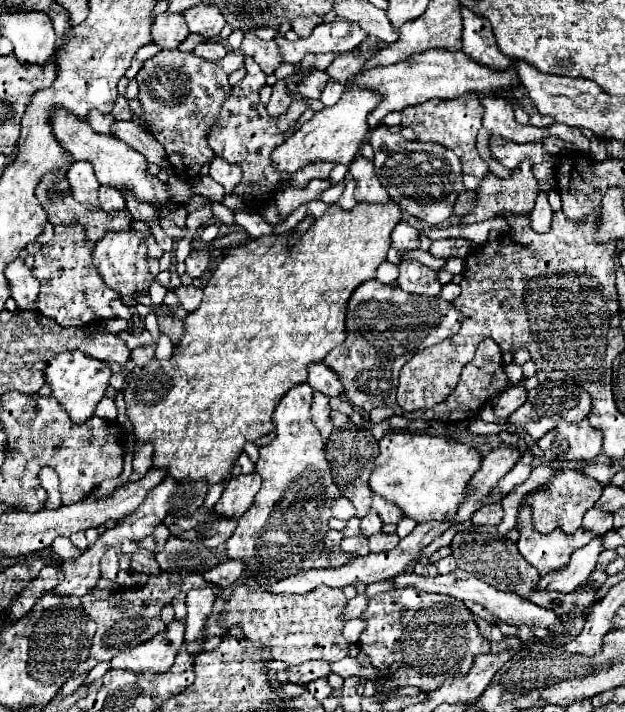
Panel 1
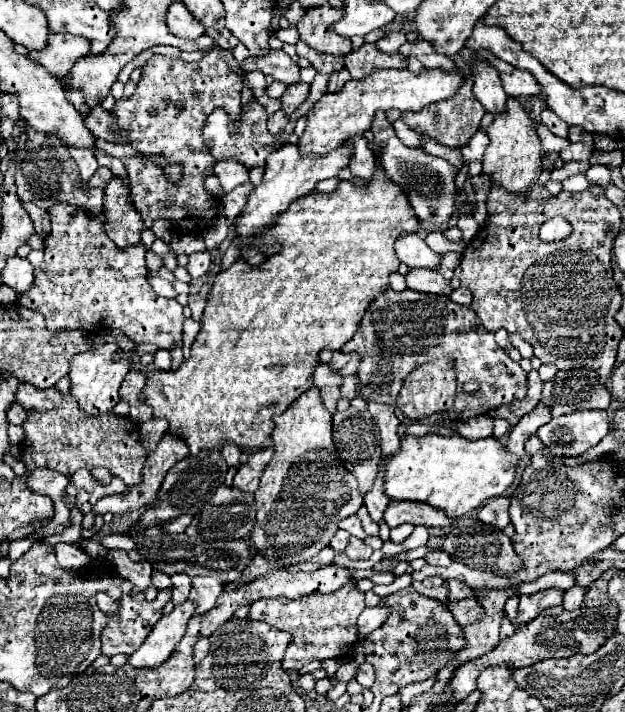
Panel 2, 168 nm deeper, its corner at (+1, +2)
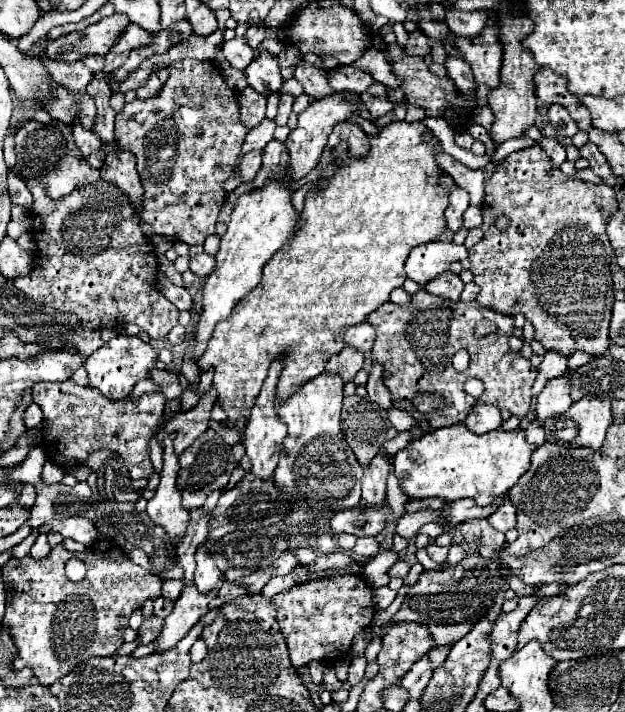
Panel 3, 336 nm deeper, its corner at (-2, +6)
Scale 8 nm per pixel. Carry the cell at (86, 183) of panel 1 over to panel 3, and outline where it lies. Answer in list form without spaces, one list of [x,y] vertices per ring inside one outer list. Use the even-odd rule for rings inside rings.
[[[78,114],[74,118],[72,128],[74,128],[74,140],[76,140],[82,156],[88,156],[90,152],[94,152],[94,150],[98,150],[102,146],[102,140],[100,140],[100,136],[94,130],[84,130],[84,126],[80,124]]]

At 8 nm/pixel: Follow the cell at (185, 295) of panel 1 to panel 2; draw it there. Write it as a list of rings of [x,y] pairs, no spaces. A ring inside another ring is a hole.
[[[189,294],[189,308],[191,308],[191,318],[201,320],[201,314],[205,308],[205,298],[199,294]]]

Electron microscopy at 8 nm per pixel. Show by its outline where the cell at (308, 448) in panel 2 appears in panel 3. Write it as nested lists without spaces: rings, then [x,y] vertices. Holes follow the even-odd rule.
[[[322,372],[314,380],[308,380],[296,390],[286,402],[278,406],[278,416],[288,426],[288,436],[284,438],[282,450],[280,450],[280,462],[274,472],[276,488],[284,488],[288,494],[294,496],[292,512],[290,512],[290,524],[300,526],[300,522],[310,522],[308,526],[316,528],[318,524],[326,524],[330,516],[336,514],[336,510],[342,508],[356,508],[360,504],[360,480],[362,480],[362,466],[358,464],[352,448],[344,440],[342,428],[340,428],[340,410],[342,410],[342,394],[344,382],[340,374]]]

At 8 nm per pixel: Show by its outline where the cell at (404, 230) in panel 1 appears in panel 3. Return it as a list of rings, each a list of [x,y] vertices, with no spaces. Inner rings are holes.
[[[428,242],[416,246],[410,252],[406,260],[406,274],[416,284],[424,286],[440,272],[446,272],[452,260],[464,260],[466,256],[468,256],[466,246],[458,246],[452,242]]]

